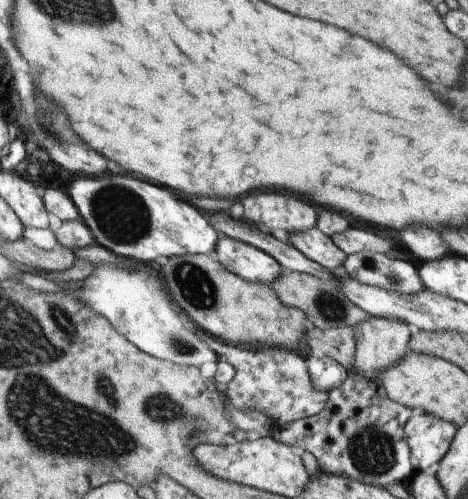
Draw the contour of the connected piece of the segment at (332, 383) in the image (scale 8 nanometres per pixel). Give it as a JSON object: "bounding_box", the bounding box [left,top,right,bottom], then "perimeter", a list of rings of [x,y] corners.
{"bounding_box":[304,355,346,392],"perimeter":[[[304,355],[307,375],[314,390],[330,392],[337,389],[346,377],[346,369],[336,361],[326,358],[309,357]]]}

